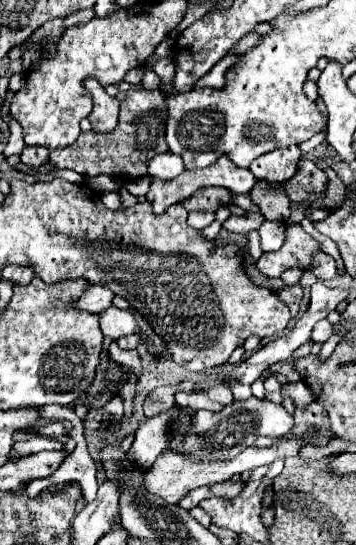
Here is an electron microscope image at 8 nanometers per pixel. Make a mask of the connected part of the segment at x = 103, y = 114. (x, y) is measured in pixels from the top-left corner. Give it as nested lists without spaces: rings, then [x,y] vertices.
[[[95,80],[85,82],[93,96],[93,112],[89,114],[89,122],[93,126],[93,132],[113,132],[117,126],[117,114],[119,114],[119,98],[109,96],[103,86],[97,86]]]

